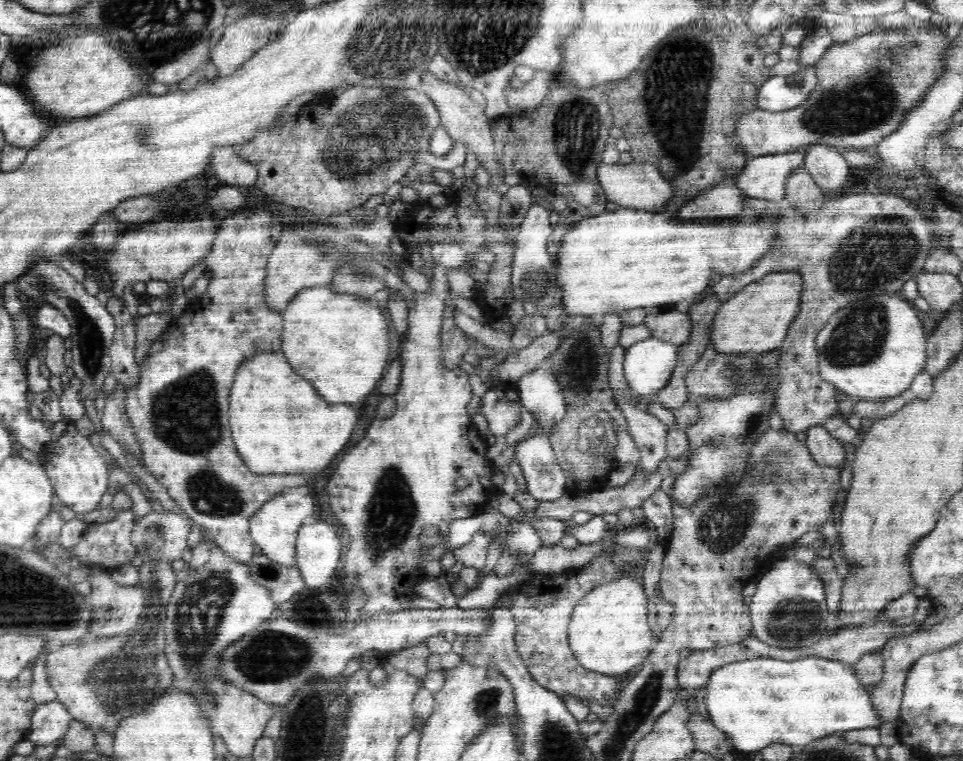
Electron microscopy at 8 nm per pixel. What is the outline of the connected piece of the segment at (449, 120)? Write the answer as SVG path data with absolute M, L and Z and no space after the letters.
M426 71L421 76L420 88L434 101L434 105L439 110L441 117L441 126L450 134L450 137L455 141L455 148L458 144L462 146L468 145L472 153L476 155L477 160L491 177L490 186L494 188L505 184L506 172L500 166L495 152L494 138L491 134L491 122L487 119L485 114L478 108L470 95L463 91L453 83L446 80L438 79L430 71Z

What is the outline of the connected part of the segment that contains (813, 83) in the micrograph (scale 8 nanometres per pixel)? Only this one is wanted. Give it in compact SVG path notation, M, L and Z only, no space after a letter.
M815 64L802 66L790 76L771 75L756 94L757 108L769 112L797 108L806 103L814 88L818 88Z

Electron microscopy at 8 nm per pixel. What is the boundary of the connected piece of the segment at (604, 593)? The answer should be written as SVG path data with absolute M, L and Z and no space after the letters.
M624 576L598 586L596 594L590 590L586 598L578 602L569 624L567 639L572 653L583 668L605 675L621 675L629 673L635 666L646 662L657 637L658 630L651 630L648 624L647 598L642 581Z

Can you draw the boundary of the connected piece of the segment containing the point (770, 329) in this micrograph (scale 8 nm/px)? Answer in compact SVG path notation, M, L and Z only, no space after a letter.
M794 271L771 272L765 274L761 279L751 282L742 287L738 294L721 303L714 317L713 329L711 330L711 344L716 352L736 353L755 352L761 354L780 348L786 338L790 324L798 314L800 308L801 292L803 289L802 277Z

